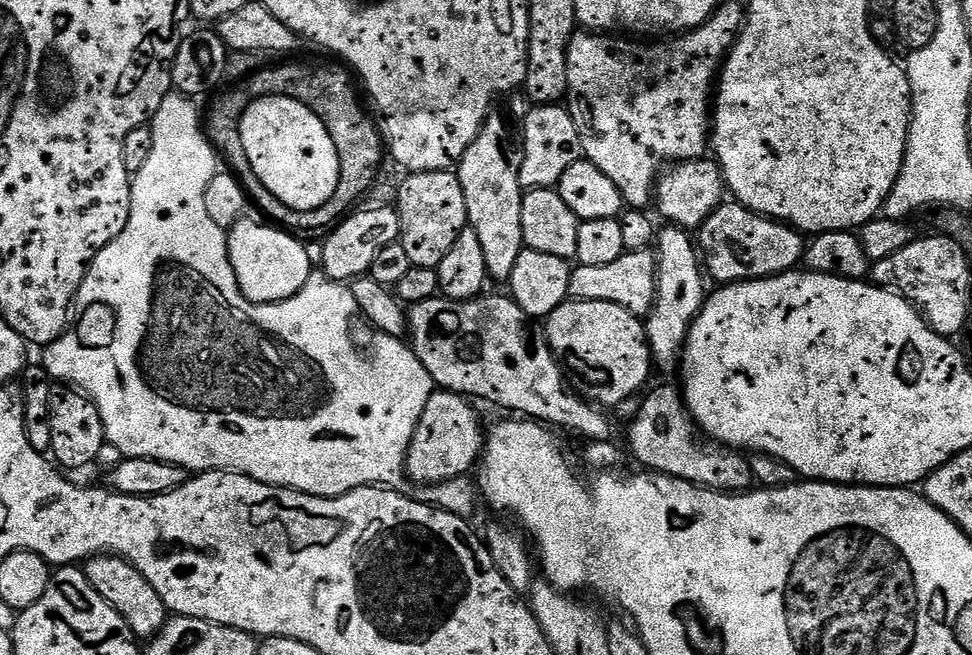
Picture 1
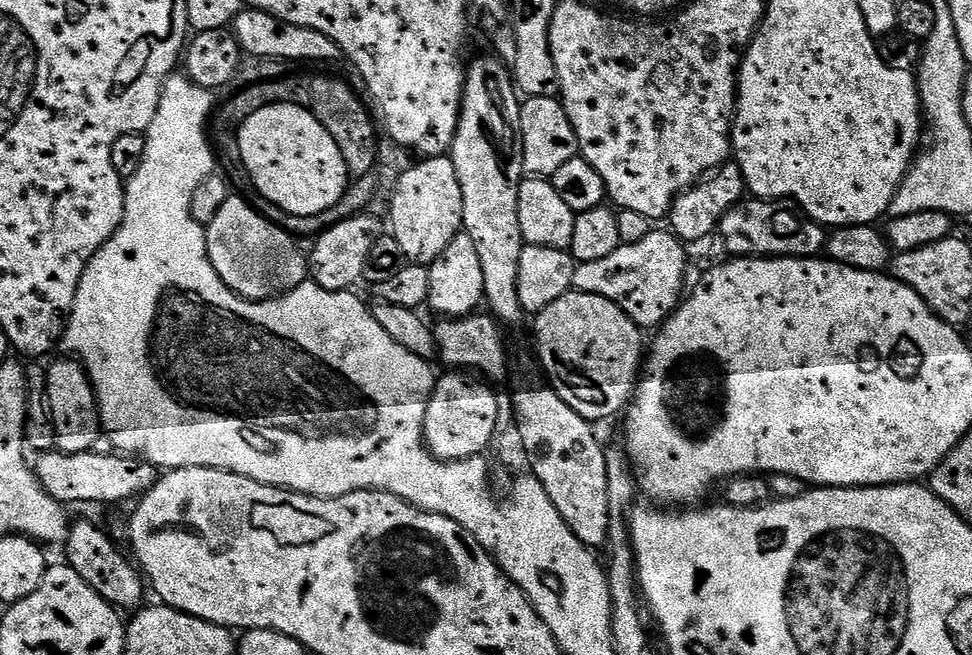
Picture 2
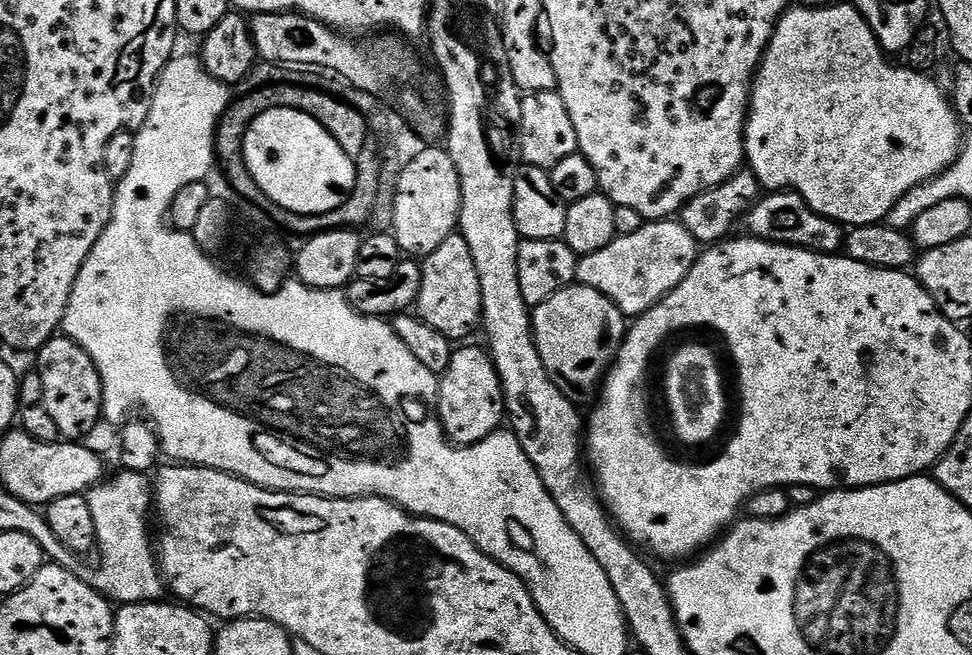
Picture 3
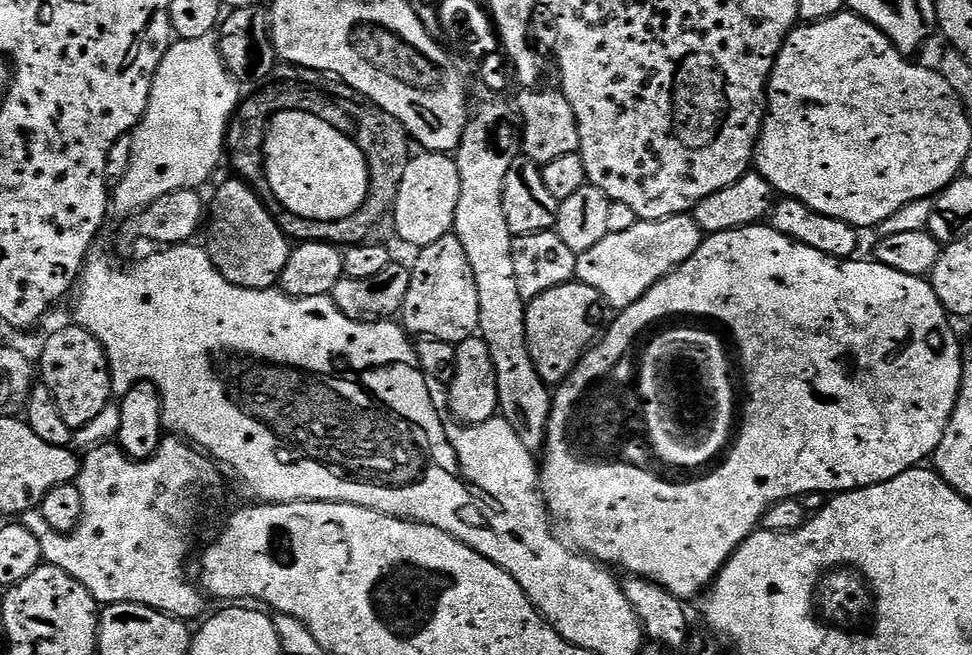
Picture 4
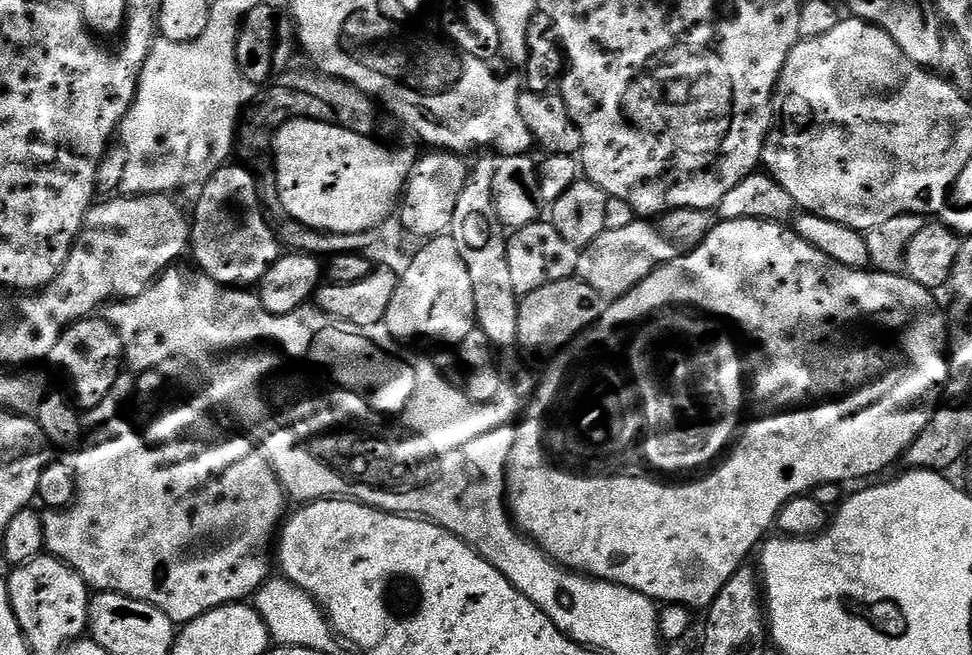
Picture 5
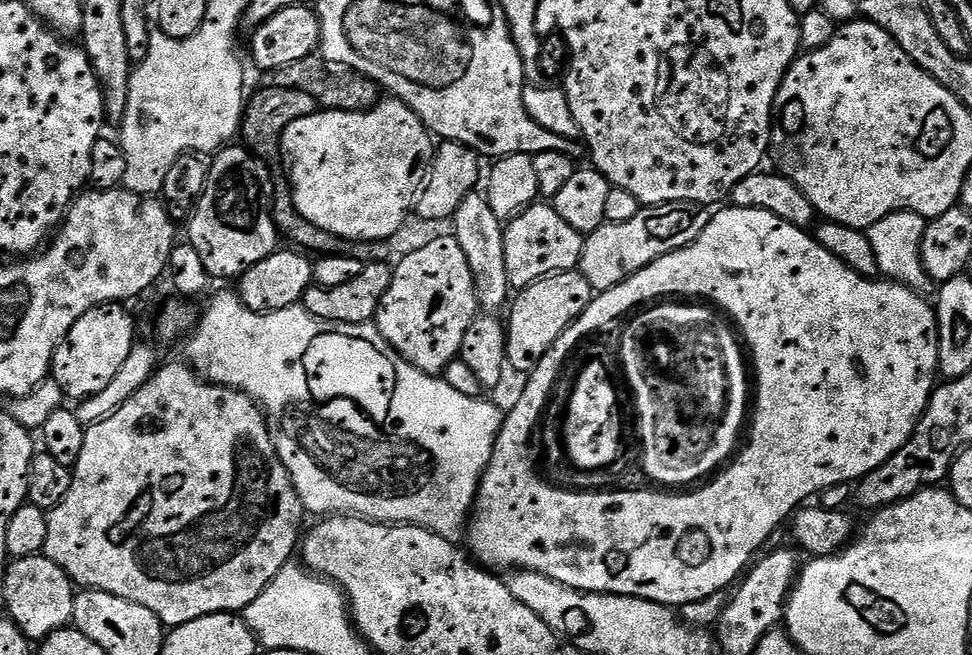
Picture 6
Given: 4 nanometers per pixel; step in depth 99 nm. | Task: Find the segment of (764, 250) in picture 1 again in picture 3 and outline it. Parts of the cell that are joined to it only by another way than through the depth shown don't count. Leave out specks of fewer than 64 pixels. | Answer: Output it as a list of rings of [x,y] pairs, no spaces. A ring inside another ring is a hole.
[[[773,192],[761,195],[756,205],[747,212],[742,221],[747,235],[753,240],[765,240],[775,244],[789,244],[827,256],[839,253],[846,244],[846,232],[835,220],[818,214],[797,192]]]

